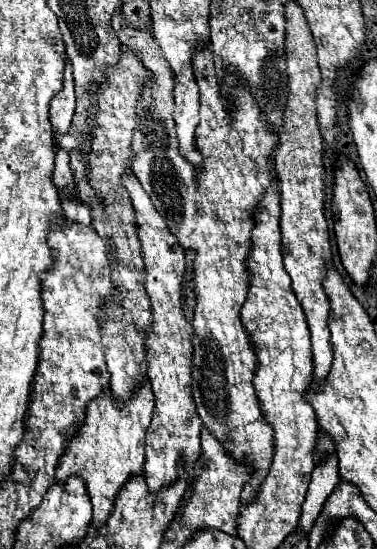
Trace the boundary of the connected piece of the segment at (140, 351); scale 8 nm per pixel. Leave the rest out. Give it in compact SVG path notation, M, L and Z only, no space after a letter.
M122 46L122 56L116 66L108 68L106 80L94 88L96 94L96 114L90 124L96 124L90 132L90 152L86 154L88 162L88 180L98 196L102 208L92 208L92 226L106 242L106 256L110 262L110 280L114 286L114 298L106 304L106 312L100 318L102 344L106 348L106 362L110 372L110 388L118 400L128 400L130 392L136 390L138 378L146 372L146 350L144 336L150 326L150 300L144 290L144 266L142 266L142 248L138 242L138 230L134 224L134 208L124 190L120 176L130 170L130 142L136 128L136 104L142 92L144 82L152 80L152 74L144 68L136 50Z

